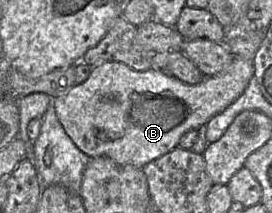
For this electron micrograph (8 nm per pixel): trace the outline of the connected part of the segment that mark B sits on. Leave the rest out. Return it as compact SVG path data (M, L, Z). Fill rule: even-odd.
M234 58L220 74L204 77L198 84L189 85L163 70L135 71L123 63L107 61L92 67L86 81L73 86L67 94L52 99L52 104L66 134L89 158L106 156L117 164L142 169L149 162L178 147L184 133L198 130L236 101L253 74L252 60Z

